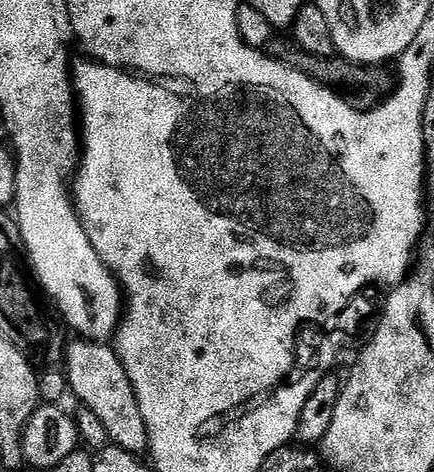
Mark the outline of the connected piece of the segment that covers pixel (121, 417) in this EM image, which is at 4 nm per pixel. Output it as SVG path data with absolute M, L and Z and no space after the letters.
M81 338L67 343L64 353L64 375L66 383L72 396L75 396L81 407L92 410L100 422L104 422L104 430L108 430L111 441L117 447L123 448L126 452L142 454L150 447L148 442L148 430L144 426L144 418L140 415L140 402L136 402L136 390L132 390L132 382L120 362L117 351L109 343L83 340Z

